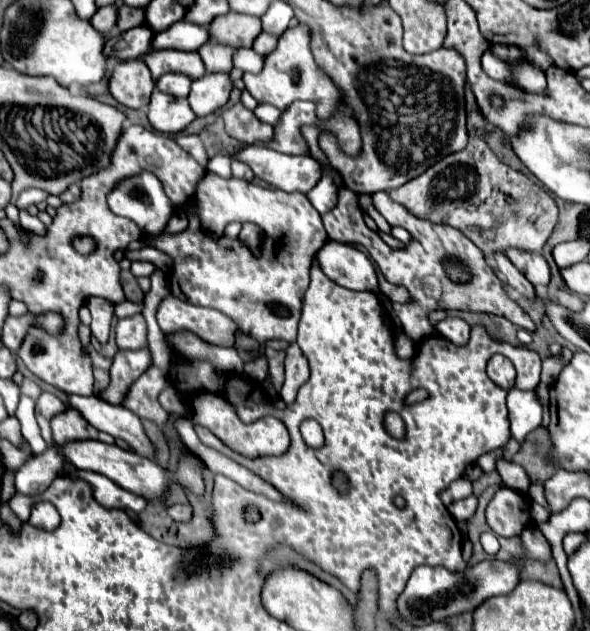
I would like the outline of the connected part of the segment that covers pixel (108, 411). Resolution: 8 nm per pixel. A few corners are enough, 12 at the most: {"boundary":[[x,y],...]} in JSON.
{"boundary":[[69,395],[93,427],[121,437],[135,453],[157,449],[141,419],[95,395]]}

